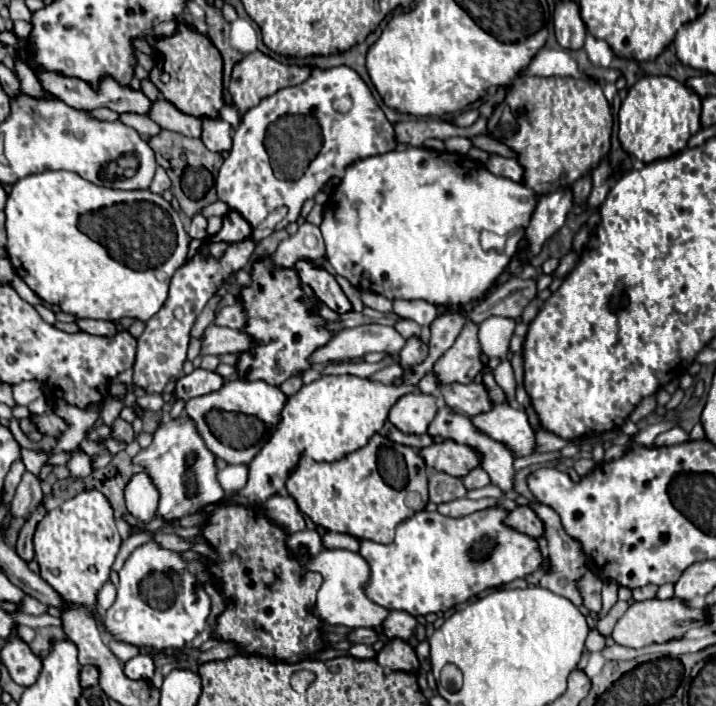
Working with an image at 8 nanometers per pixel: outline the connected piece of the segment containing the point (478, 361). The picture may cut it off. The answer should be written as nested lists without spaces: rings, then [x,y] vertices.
[[[468,320],[454,346],[434,364],[442,384],[470,384],[482,372],[482,348],[478,342],[478,324]]]

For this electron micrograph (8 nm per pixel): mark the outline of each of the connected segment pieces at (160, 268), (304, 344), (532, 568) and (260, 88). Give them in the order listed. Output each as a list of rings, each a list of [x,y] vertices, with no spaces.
[[[58,170],[58,172],[42,172],[42,174],[32,174],[26,178],[20,178],[18,182],[12,184],[12,190],[8,194],[8,202],[6,202],[6,234],[8,234],[8,244],[6,244],[6,252],[8,258],[16,270],[16,274],[48,304],[56,304],[60,306],[64,312],[74,314],[78,318],[96,318],[96,320],[120,320],[120,318],[134,318],[134,320],[142,320],[148,322],[166,302],[168,298],[168,284],[172,274],[186,262],[188,258],[188,246],[190,246],[190,236],[184,230],[182,224],[182,216],[180,212],[176,212],[170,202],[166,202],[160,194],[152,194],[150,190],[130,190],[130,192],[122,192],[122,190],[114,190],[114,188],[104,188],[104,186],[96,186],[90,184],[88,180],[80,178],[74,172],[66,172],[66,170]]]
[[[270,260],[254,266],[252,286],[242,288],[242,302],[250,318],[244,330],[258,340],[254,352],[240,356],[238,368],[244,380],[264,380],[272,386],[280,386],[286,378],[306,370],[310,366],[308,356],[332,338],[332,334],[322,328],[324,320],[310,310],[310,300],[300,288],[298,274],[294,270],[276,270]]]
[[[502,506],[484,508],[462,518],[420,510],[400,522],[392,544],[360,540],[360,554],[370,564],[370,580],[364,584],[364,594],[386,610],[426,616],[468,604],[470,598],[488,588],[538,572],[544,554],[536,538],[508,526],[506,518],[508,510]]]
[[[256,50],[256,52],[252,52],[252,54],[246,54],[246,56],[234,66],[232,82],[230,82],[230,94],[232,94],[234,106],[238,108],[238,112],[244,114],[248,108],[256,106],[262,98],[272,96],[272,94],[278,92],[280,88],[300,84],[300,82],[304,82],[310,74],[312,74],[312,68],[310,68],[310,66],[282,64],[282,62],[278,62],[278,60],[262,54],[260,50]]]

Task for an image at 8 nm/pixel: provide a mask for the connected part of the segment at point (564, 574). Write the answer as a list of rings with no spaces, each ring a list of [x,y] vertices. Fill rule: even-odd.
[[[532,504],[532,508],[536,510],[536,514],[542,518],[544,526],[546,526],[546,540],[548,540],[548,560],[550,560],[550,568],[542,574],[540,578],[540,586],[542,588],[548,588],[564,598],[568,598],[572,604],[576,606],[582,606],[582,596],[580,596],[580,588],[578,588],[578,580],[588,572],[588,566],[584,562],[586,554],[582,550],[582,544],[578,540],[574,540],[572,536],[566,534],[562,522],[560,522],[560,516],[550,508],[550,506],[542,506],[542,504]],[[560,578],[566,578],[568,584],[562,588],[558,586],[558,580]]]

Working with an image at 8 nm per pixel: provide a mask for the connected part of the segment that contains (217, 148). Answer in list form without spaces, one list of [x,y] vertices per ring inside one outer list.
[[[222,118],[202,120],[202,142],[210,152],[228,152],[232,148],[232,126]]]

